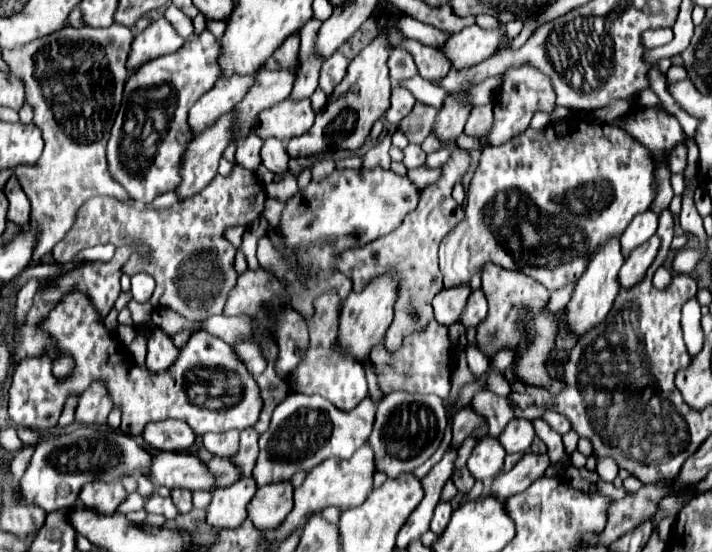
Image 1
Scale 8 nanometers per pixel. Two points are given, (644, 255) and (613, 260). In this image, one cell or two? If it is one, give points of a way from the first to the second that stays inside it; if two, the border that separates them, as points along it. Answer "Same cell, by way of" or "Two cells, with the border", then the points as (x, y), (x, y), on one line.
Two cells, with the border (622, 289), (619, 282), (619, 274), (620, 269), (624, 266), (625, 258)

